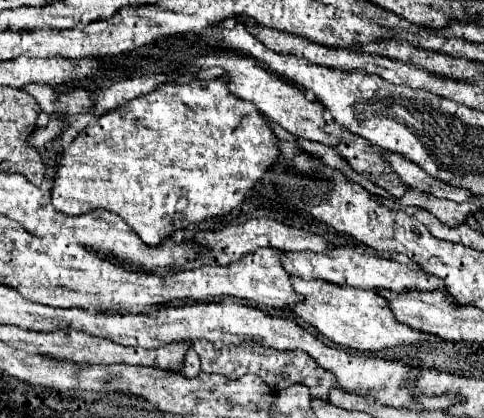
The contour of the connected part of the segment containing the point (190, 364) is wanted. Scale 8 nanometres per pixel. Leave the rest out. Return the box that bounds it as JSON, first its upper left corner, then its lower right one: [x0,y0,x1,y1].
[178,347,200,377]

